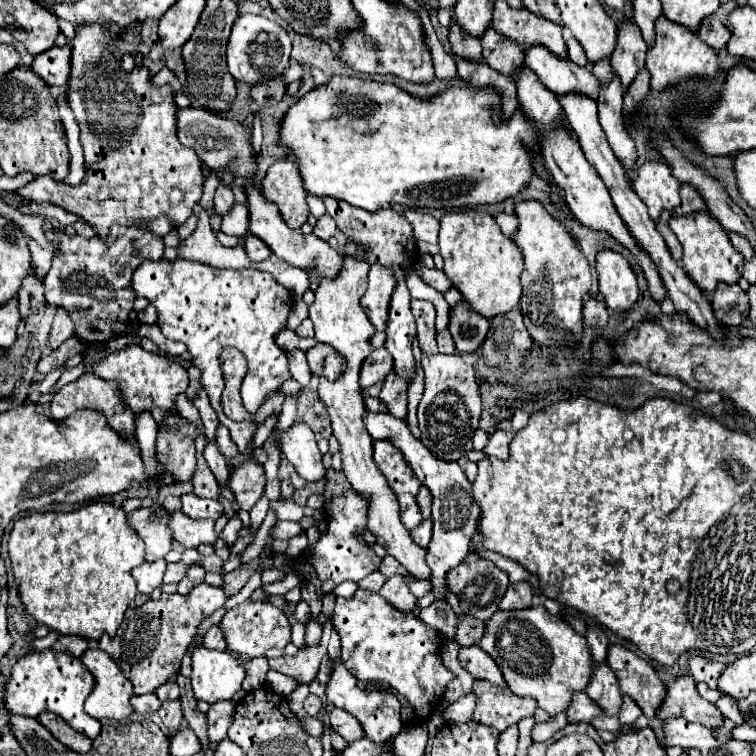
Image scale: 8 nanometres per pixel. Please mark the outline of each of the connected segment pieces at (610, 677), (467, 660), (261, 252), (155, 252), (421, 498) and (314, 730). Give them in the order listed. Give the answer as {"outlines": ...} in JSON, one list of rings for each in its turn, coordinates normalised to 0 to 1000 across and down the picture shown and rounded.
{"outlines":[[[[794,878],[786,884],[783,899],[775,907],[775,918],[796,937],[802,947],[815,947],[823,934],[823,915],[817,910],[815,894],[804,884],[804,878]]],[[[635,854],[608,857],[606,873],[608,873],[611,884],[619,886],[627,897],[646,899],[646,902],[651,902],[656,907],[667,905],[661,884],[656,881],[656,876],[651,876],[651,870],[646,870],[646,865],[640,865],[640,860],[635,860]]],[[[333,310],[325,312],[323,331],[325,331],[328,341],[333,341],[333,347],[347,347],[347,344],[352,344],[352,341],[360,336],[360,333],[354,331],[354,325],[352,325],[344,315],[339,315],[339,312],[333,312]]],[[[148,299],[143,315],[98,317],[77,302],[71,302],[77,317],[79,341],[71,339],[69,354],[58,365],[61,399],[85,407],[98,426],[98,444],[116,458],[143,452],[151,444],[172,439],[169,415],[180,397],[175,389],[175,357],[190,347],[190,341],[212,344],[217,339],[217,320],[212,312],[172,299]]],[[[558,643],[556,648],[553,648],[553,653],[550,653],[550,664],[553,664],[553,669],[556,669],[556,677],[558,677],[558,683],[561,685],[569,685],[569,667],[571,667],[571,659],[569,659],[569,651]]],[[[406,948],[397,954],[399,963],[411,974],[423,976],[427,959],[418,948]]]]}

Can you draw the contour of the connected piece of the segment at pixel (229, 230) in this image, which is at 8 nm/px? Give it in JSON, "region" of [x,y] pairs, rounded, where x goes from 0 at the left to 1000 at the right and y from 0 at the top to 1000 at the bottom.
{"region":[[[312,270],[304,283],[294,286],[294,307],[296,310],[304,310],[304,312],[325,312],[328,310],[328,291],[331,291],[331,283],[328,283],[328,275],[320,272],[320,270]]]}

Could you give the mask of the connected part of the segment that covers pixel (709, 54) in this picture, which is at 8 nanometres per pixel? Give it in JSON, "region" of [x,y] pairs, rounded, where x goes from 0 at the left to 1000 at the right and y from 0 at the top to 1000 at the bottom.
{"region":[[[873,21],[868,26],[868,56],[862,63],[857,63],[857,71],[854,71],[854,90],[862,101],[862,108],[860,108],[862,119],[876,122],[913,103],[944,106],[950,101],[950,74],[918,42]]]}

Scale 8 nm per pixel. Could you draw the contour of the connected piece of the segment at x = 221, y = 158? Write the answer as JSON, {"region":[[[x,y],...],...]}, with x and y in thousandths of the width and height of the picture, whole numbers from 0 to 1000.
{"region":[[[238,143],[233,151],[233,167],[235,167],[238,188],[246,196],[254,196],[278,225],[288,228],[288,225],[302,222],[310,228],[312,235],[339,233],[339,212],[336,212],[333,190],[317,161],[291,153],[291,151],[280,151],[267,143]]]}

